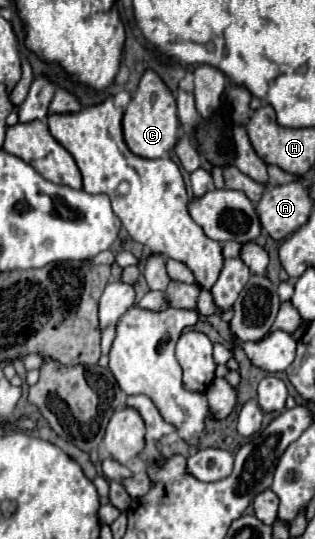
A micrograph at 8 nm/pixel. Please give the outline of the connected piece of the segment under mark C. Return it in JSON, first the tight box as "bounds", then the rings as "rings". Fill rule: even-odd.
{"bounds":[122,70,178,158],"rings":[[[148,70],[142,76],[138,90],[134,92],[128,106],[124,108],[122,132],[124,132],[124,142],[128,144],[130,152],[142,158],[162,158],[176,144],[176,138],[178,138],[176,100],[172,98],[170,90],[162,84],[162,80],[152,70]]]}

